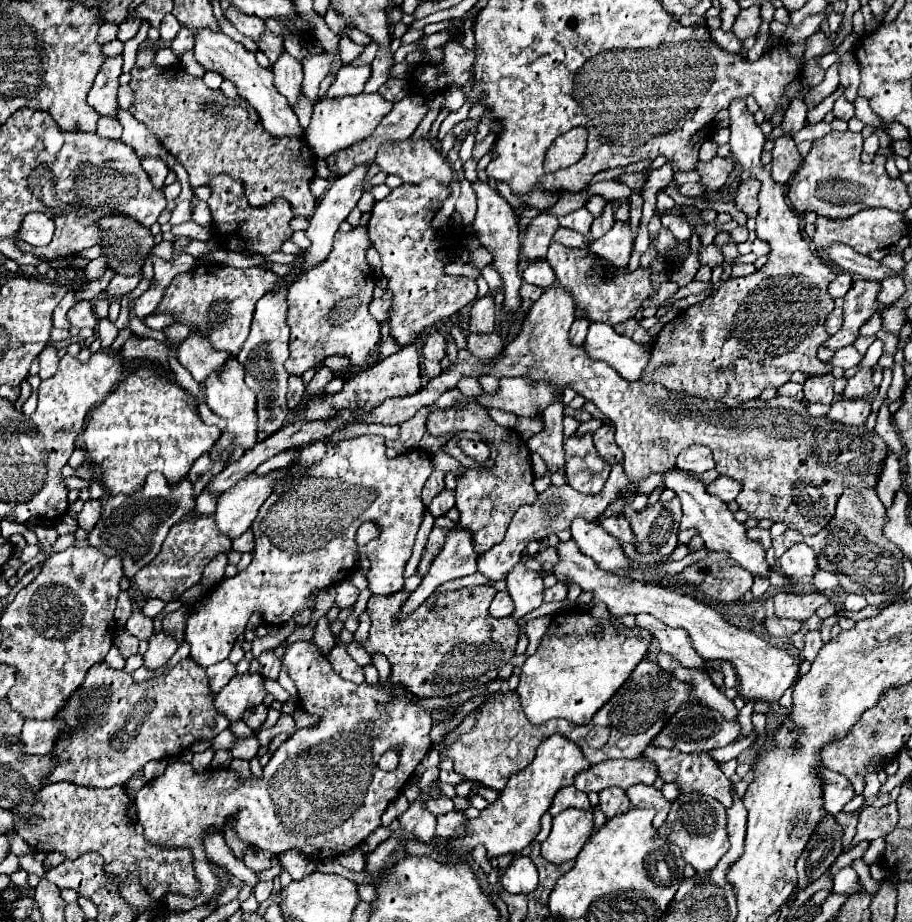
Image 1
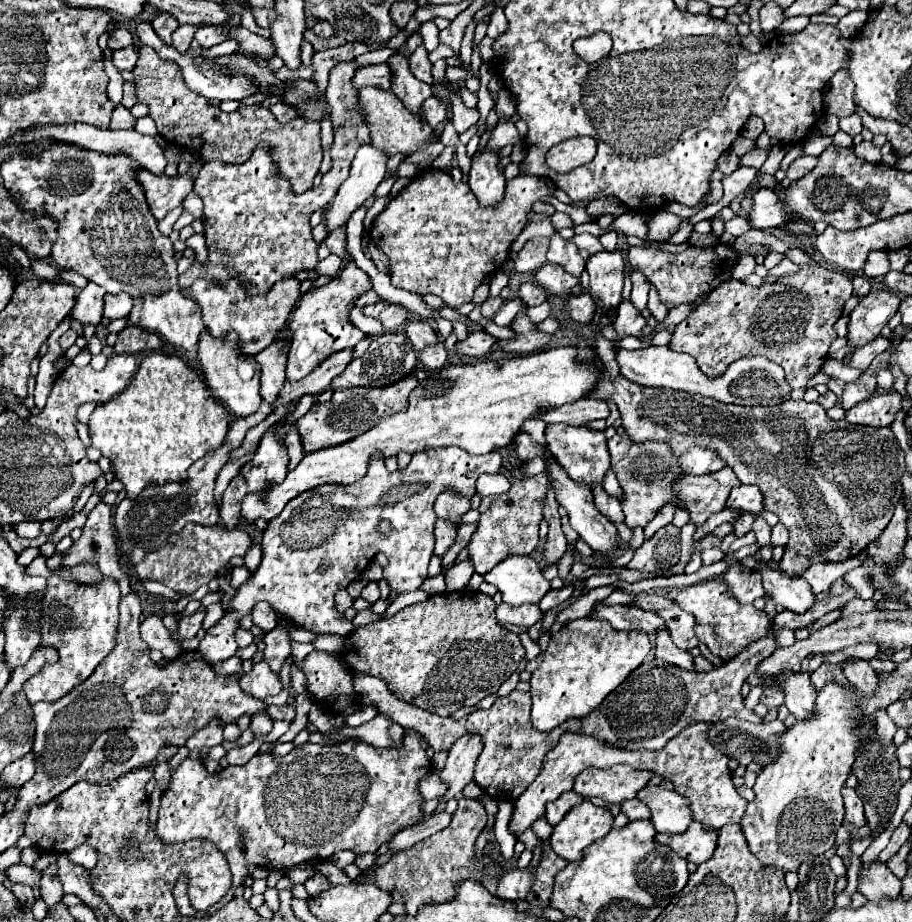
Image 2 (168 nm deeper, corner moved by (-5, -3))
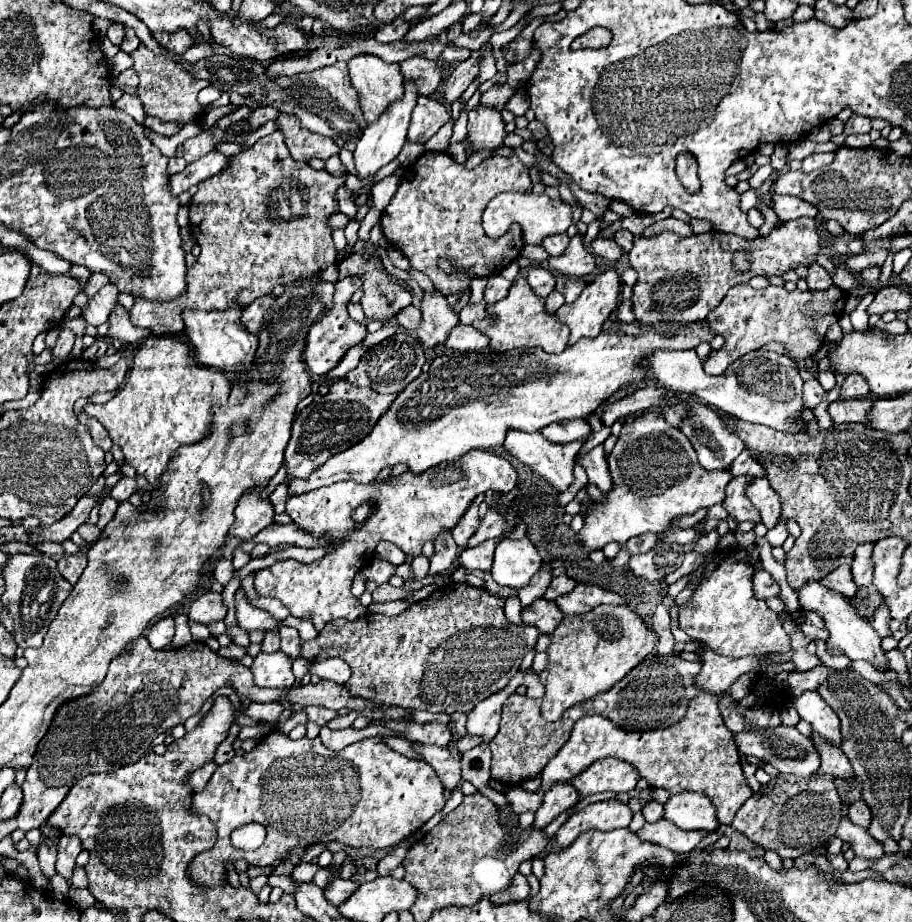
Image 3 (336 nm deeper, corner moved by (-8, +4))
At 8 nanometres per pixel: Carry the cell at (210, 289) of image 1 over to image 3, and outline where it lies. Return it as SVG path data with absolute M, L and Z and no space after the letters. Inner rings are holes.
M266 294L266 296L254 300L250 306L244 308L244 312L242 312L242 324L244 324L250 332L258 334L258 332L264 328L264 314L266 314L266 310L270 308L272 302L274 302L272 294Z

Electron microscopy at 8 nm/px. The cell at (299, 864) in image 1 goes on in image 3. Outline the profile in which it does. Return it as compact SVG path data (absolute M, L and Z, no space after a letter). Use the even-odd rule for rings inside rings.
M334 878L334 880L326 886L324 896L326 896L326 900L330 900L334 906L338 906L338 904L346 902L348 896L352 896L352 894L354 894L354 888L358 888L358 886L360 886L360 884L356 884L356 882L352 882L352 880Z

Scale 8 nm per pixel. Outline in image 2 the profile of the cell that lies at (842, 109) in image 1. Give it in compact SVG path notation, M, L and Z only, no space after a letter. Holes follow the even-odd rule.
M853 113L853 115L849 115L849 117L843 117L841 123L839 123L839 127L841 127L845 133L849 133L851 137L855 137L855 135L859 135L861 129L863 129L861 117L859 117L857 113Z

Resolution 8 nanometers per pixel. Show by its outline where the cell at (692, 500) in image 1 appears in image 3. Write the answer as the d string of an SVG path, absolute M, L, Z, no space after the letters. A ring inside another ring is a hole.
M806 584L806 588L798 590L800 594L800 606L806 610L814 610L818 612L824 622L826 622L826 630L830 632L830 640L828 640L828 648L840 648L844 650L844 654L850 660L868 660L876 670L880 672L888 672L888 660L884 656L884 650L880 648L882 638L874 632L872 624L868 620L862 620L858 616L858 612L854 612L854 606L850 604L850 600L846 600L844 596L838 596L836 592L830 592L826 588L822 588L822 584Z

